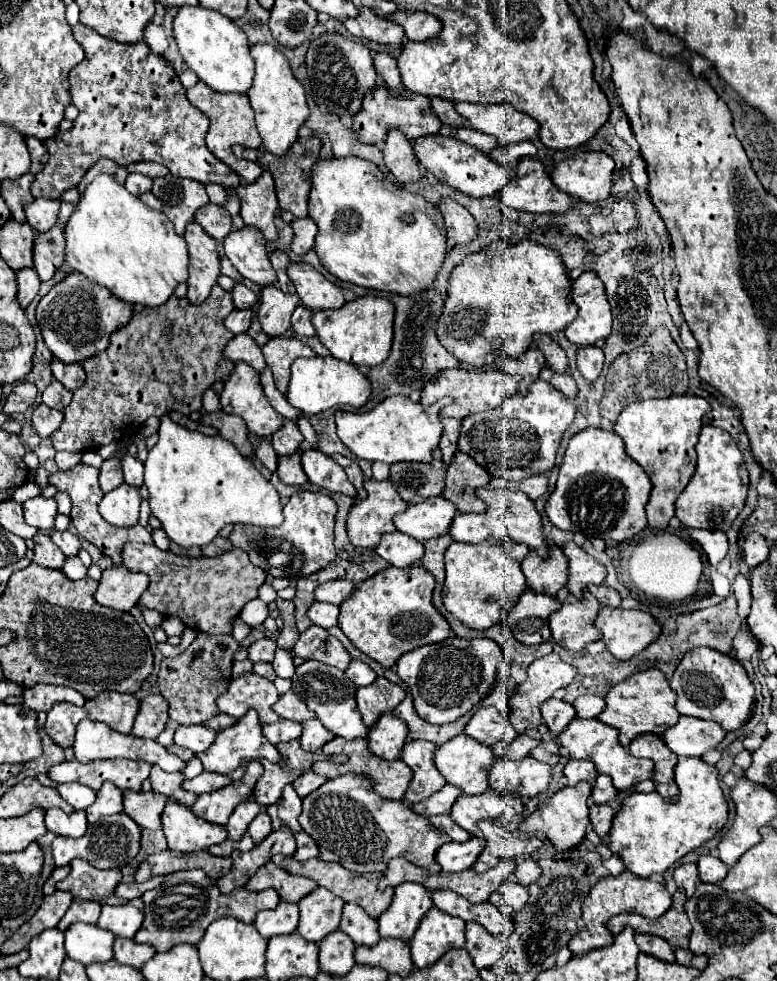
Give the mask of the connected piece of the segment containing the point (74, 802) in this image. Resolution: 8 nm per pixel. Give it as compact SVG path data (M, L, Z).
M62 783L56 789L60 797L68 801L74 809L86 809L96 799L96 793L82 783Z

